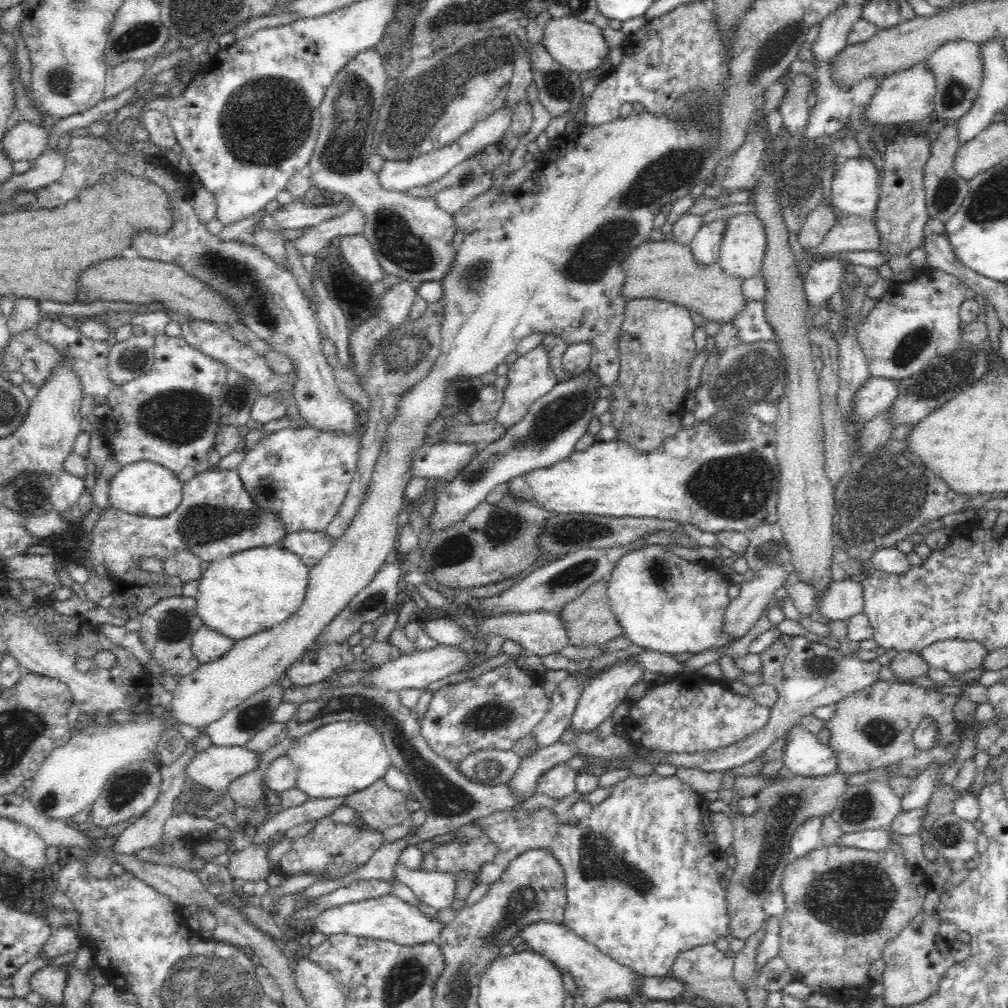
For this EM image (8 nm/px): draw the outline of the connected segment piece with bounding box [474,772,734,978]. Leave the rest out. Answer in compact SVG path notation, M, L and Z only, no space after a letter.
M653 772L648 775L638 776L630 774L624 780L618 781L611 788L611 795L603 800L598 806L595 806L591 814L580 820L578 826L570 826L564 818L559 818L552 813L550 808L542 808L535 812L520 811L520 807L514 809L506 809L500 812L495 812L486 818L474 821L483 831L494 841L494 844L499 846L499 851L496 853L494 860L491 863L486 863L481 866L479 872L480 882L491 885L496 882L502 873L506 870L510 860L530 848L541 848L553 852L556 860L563 866L565 870L565 887L567 888L567 908L563 915L563 924L598 948L610 959L622 964L624 968L630 968L636 975L642 977L662 978L666 977L668 971L673 966L673 961L681 954L681 952L691 950L697 946L704 946L710 943L716 943L719 939L724 939L727 942L734 940L730 935L730 920L728 917L728 904L726 904L726 891L720 885L721 877L718 876L714 869L714 862L721 855L716 842L716 833L713 829L713 824L710 822L711 811L707 807L706 799L698 791L694 791L687 783L673 774L671 776L661 776Z

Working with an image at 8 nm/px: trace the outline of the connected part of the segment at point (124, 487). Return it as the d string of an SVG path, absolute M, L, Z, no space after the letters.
M144 460L123 466L108 482L108 497L111 507L119 511L138 516L168 516L180 505L183 486L170 470Z

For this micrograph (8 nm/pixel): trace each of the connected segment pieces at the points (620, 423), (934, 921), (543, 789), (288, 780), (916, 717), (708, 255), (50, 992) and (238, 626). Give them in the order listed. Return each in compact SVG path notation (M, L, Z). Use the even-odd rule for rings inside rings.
M654 298L628 299L622 324L618 328L618 378L606 397L609 402L607 412L612 415L610 426L616 429L614 440L628 444L639 452L656 452L666 444L666 440L674 438L682 426L682 418L686 411L686 397L689 391L689 370L697 355L694 342L695 324L690 319L689 309Z
M921 912L906 930L902 930L896 939L890 940L882 951L882 959L886 963L881 982L884 983L883 998L885 1006L910 1006L916 1002L926 1000L934 988L938 986L944 972L955 961L950 956L943 957L942 944L938 926L941 916L937 913L925 914Z
M568 763L554 764L540 778L536 778L536 790L552 798L565 798L575 791L578 772L568 767Z
M356 720L336 721L295 739L285 755L268 765L263 782L278 793L296 786L312 798L344 797L383 778L391 765L383 736L373 726Z
M878 680L844 698L836 704L833 716L826 722L830 731L828 746L834 751L836 770L844 774L868 772L880 766L897 764L900 776L916 778L928 764L937 762L943 768L956 758L961 738L956 733L953 706L958 696L938 694L936 690L926 689L914 683L896 683ZM924 719L936 721L936 744L932 751L918 748L913 741L916 727Z
M715 218L698 229L690 244L696 264L705 267L717 262L720 240L722 240L722 232L724 230L726 230L726 222Z
M46 966L30 976L29 984L32 992L45 996L51 1003L63 1002L64 987L67 982L65 968Z
M279 544L250 548L218 562L211 562L199 580L198 591L195 595L197 613L203 620L203 625L198 628L191 640L191 649L195 659L201 664L212 662L224 656L235 641L262 632L289 619L290 615L293 615L304 602L309 572L310 568L300 561L298 555L286 551Z

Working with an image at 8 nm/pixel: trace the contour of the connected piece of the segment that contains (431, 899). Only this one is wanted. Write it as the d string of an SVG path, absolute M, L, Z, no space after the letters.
M402 863L394 864L394 876L409 886L419 901L436 911L442 911L454 902L456 878L450 873L426 872L408 869Z

